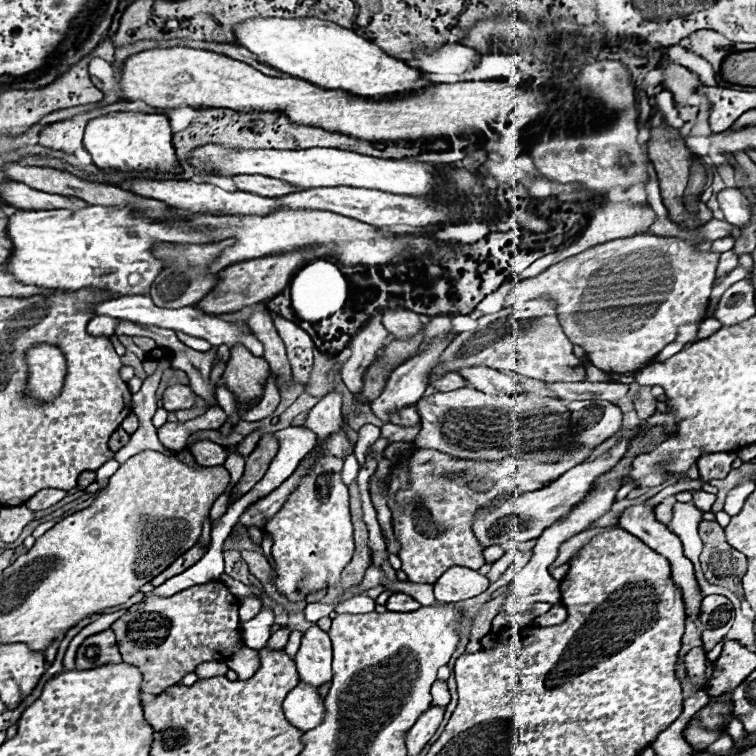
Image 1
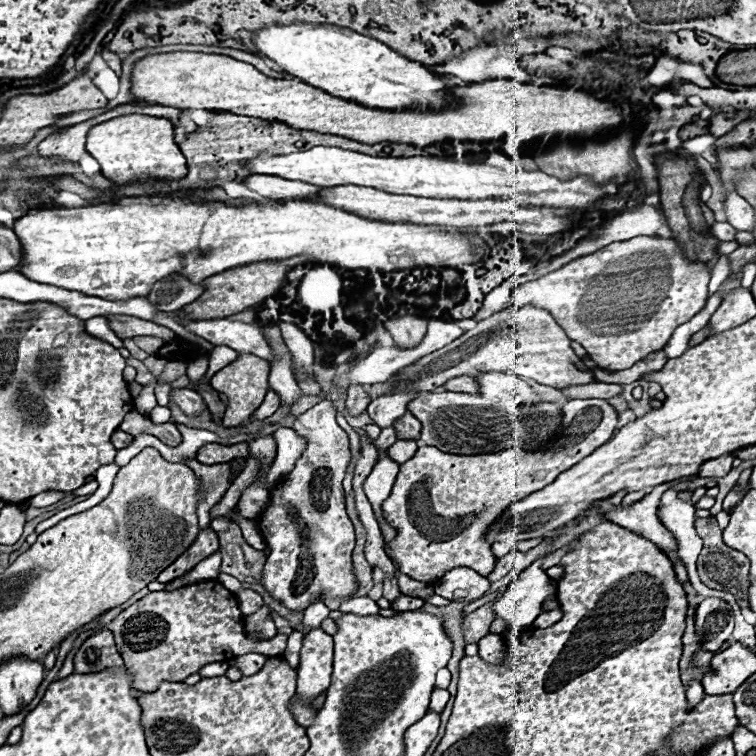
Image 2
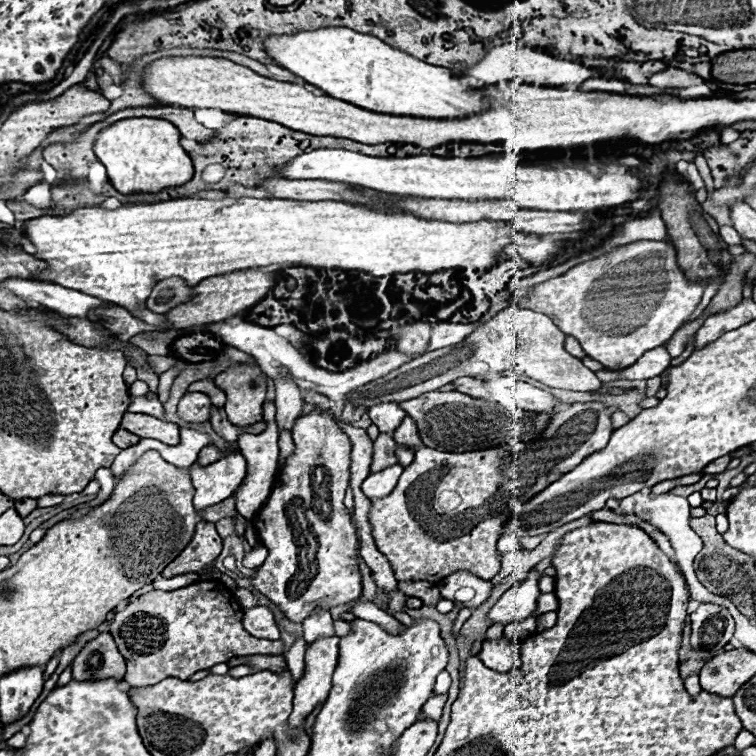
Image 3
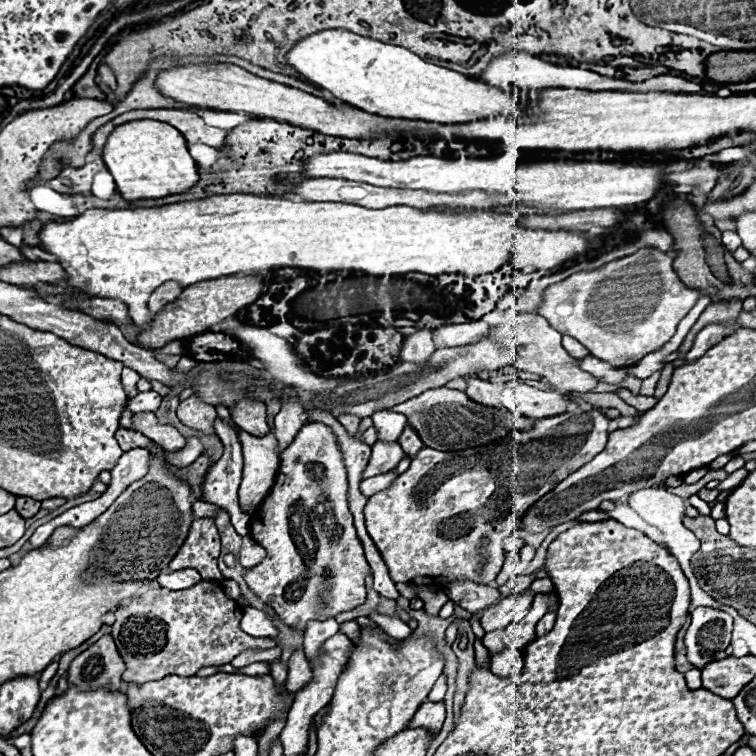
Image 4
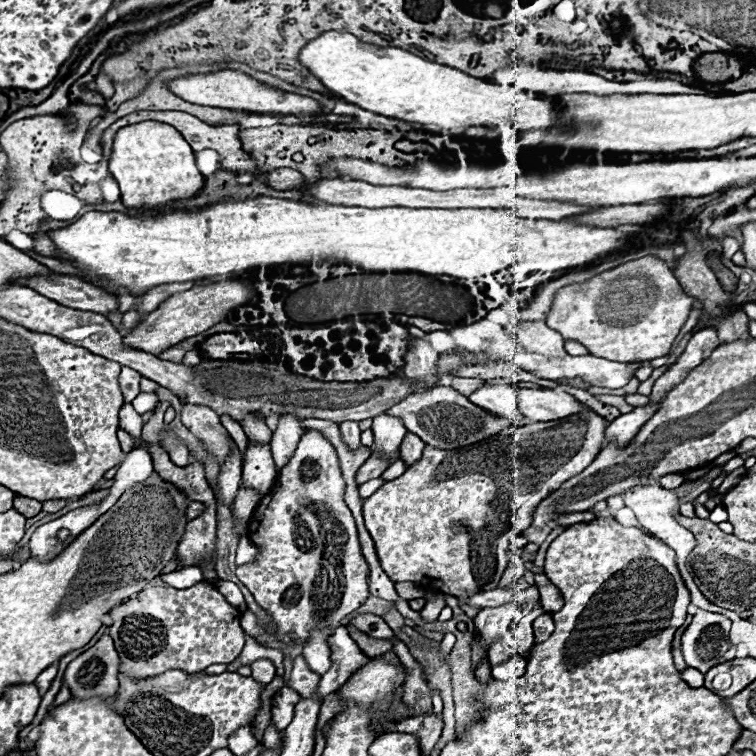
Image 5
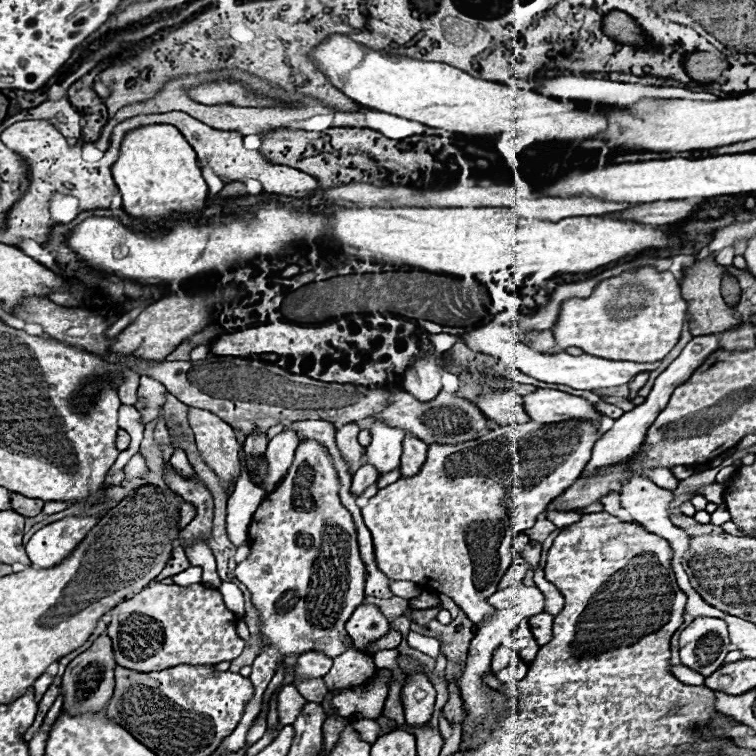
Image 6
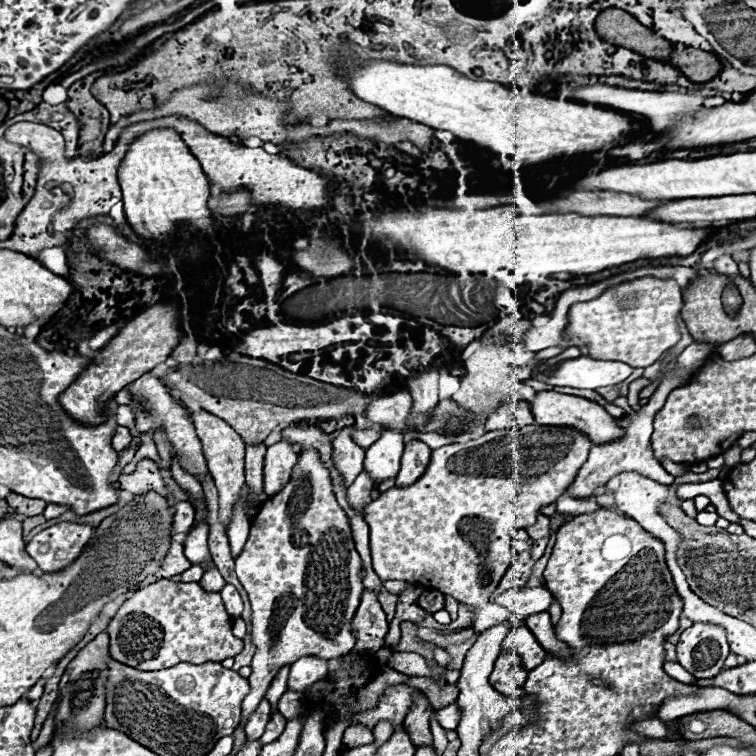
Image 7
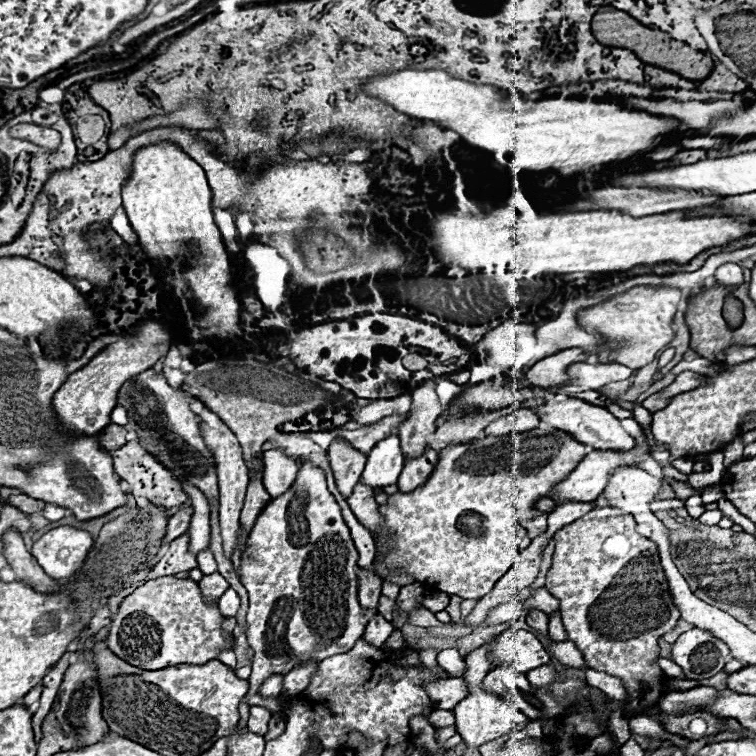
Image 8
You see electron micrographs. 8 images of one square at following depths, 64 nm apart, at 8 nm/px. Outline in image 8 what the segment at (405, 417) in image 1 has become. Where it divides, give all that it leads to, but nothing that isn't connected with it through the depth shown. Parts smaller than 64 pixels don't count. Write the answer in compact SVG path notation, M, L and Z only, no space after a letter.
M426 448L424 454L418 458L408 458L398 478L398 490L412 492L414 488L422 486L428 480L428 476L432 474L436 462L438 462L438 452L432 448Z

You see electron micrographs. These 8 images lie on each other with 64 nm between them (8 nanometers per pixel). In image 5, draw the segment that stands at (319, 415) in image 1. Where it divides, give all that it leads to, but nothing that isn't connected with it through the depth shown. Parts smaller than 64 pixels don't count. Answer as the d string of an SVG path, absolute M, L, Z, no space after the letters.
M306 430L286 462L278 472L274 486L268 496L264 496L252 514L248 536L260 548L254 562L238 566L236 576L252 592L256 602L268 610L276 622L276 636L288 644L308 640L310 630L340 626L340 620L360 608L368 598L368 564L360 550L360 540L356 534L356 524L352 512L344 502L346 482L340 472L340 462L334 446L318 430Z

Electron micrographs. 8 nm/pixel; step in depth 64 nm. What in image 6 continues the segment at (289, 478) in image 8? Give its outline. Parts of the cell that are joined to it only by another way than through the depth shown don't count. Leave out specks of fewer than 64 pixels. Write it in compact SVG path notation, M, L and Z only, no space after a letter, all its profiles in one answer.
M284 428L278 436L274 436L266 448L266 458L268 458L268 476L266 476L266 486L264 490L270 494L286 476L286 470L290 468L294 460L294 452L300 444L300 438L294 430Z

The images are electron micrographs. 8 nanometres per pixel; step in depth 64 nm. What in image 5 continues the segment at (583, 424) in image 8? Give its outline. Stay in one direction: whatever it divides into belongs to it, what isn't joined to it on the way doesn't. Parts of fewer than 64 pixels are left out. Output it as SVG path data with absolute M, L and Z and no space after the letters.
M516 388L518 396L518 408L520 412L530 420L530 422L548 422L548 420L558 420L568 414L576 414L584 410L584 404L578 402L574 396L560 392L560 390L550 390L550 388Z

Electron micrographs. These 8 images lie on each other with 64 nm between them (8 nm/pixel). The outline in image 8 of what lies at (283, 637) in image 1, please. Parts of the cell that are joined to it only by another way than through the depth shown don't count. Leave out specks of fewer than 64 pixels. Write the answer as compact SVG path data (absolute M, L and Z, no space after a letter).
M158 578L136 588L120 604L108 634L108 648L124 662L142 670L162 670L176 664L206 664L222 650L234 650L236 640L222 636L224 616L218 604L206 604L194 580Z

